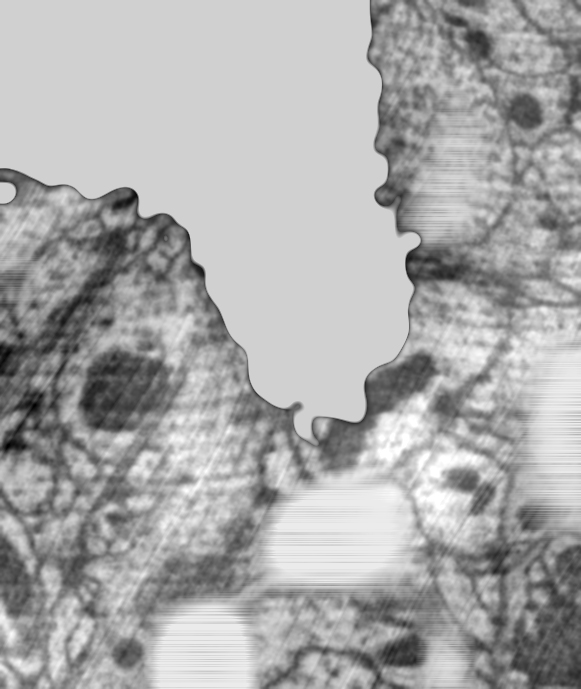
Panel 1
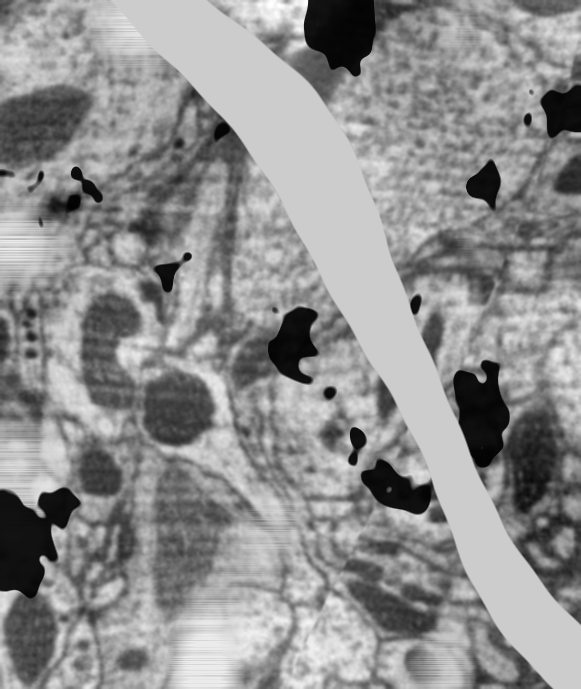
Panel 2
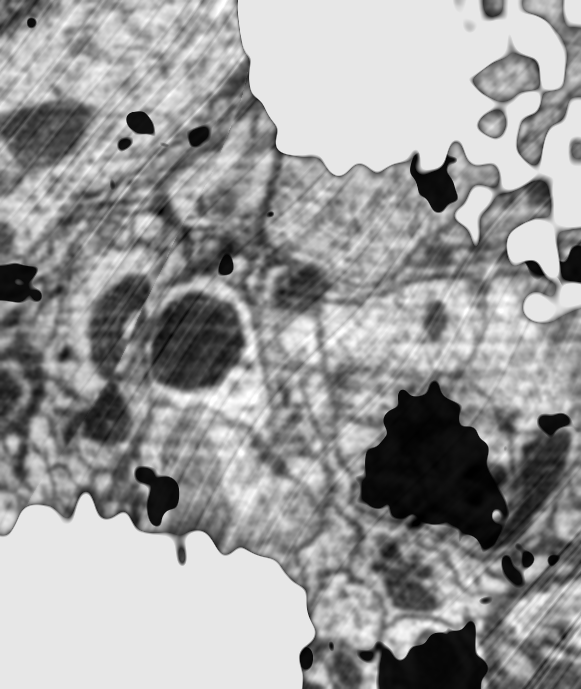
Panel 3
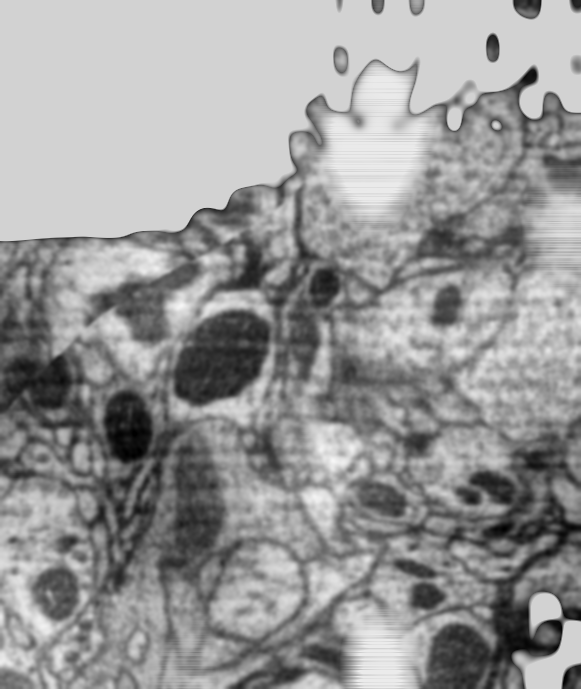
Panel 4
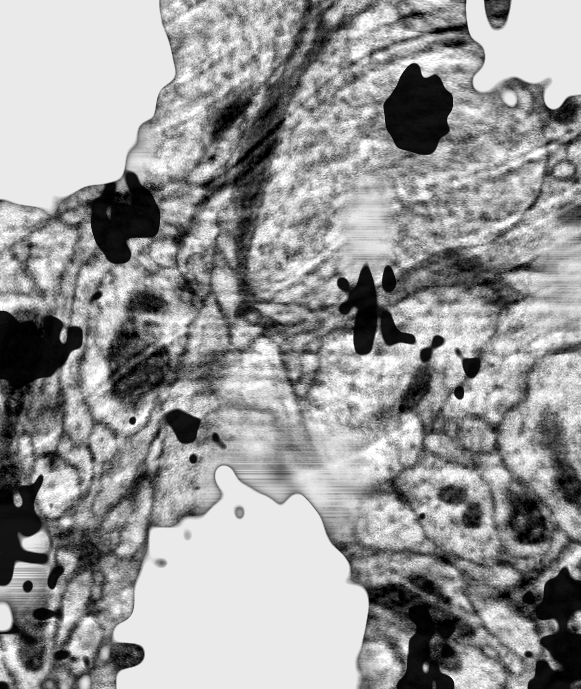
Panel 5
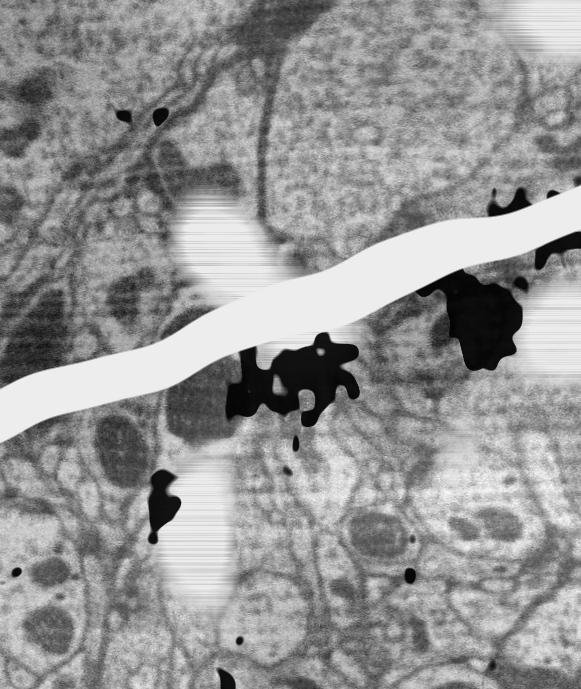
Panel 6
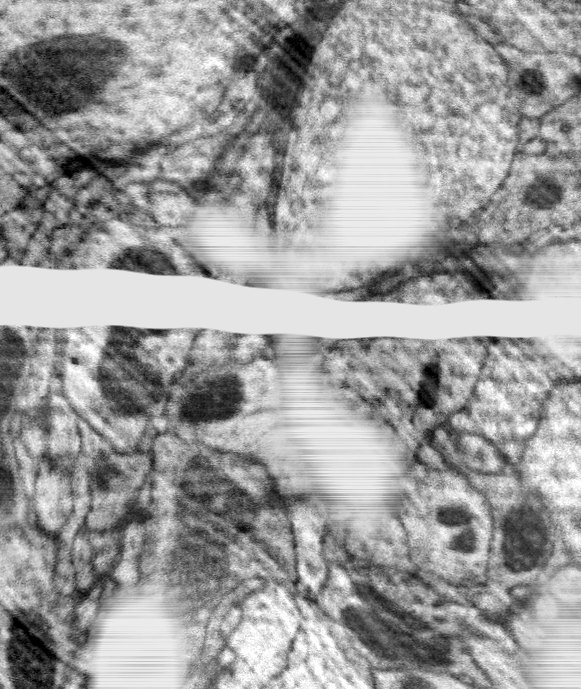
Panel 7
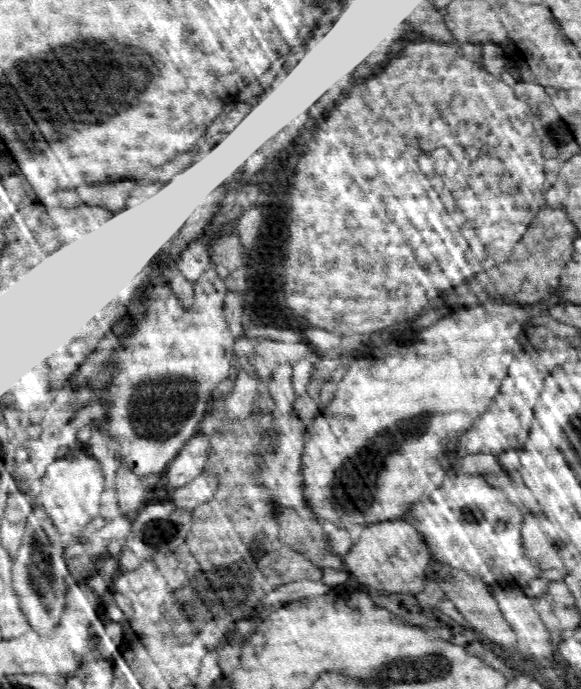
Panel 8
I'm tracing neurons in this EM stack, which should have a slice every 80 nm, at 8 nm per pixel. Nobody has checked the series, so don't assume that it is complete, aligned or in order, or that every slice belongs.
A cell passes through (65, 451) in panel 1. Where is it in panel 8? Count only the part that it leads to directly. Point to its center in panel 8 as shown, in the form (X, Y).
(132, 496)

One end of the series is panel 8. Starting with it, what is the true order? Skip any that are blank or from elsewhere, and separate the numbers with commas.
8, 1, 5, 7, 2, 3, 4, 6

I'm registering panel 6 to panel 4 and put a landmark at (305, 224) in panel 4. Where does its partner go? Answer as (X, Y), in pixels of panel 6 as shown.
(267, 213)

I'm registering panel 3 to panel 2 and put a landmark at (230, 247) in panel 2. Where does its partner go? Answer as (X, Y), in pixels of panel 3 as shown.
(266, 192)

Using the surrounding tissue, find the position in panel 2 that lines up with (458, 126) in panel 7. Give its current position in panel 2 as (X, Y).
(488, 145)

